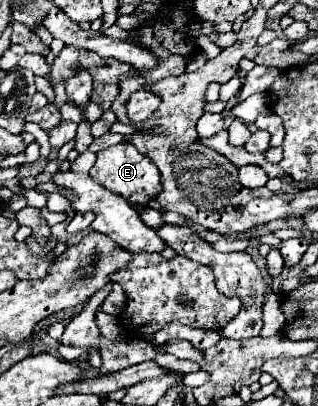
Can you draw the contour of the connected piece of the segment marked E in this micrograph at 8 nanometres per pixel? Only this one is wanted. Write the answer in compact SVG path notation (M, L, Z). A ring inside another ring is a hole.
M120 142L110 148L100 150L96 164L90 168L90 176L98 184L102 184L108 190L114 190L122 198L126 198L126 202L134 208L148 208L150 200L156 200L156 196L162 192L158 166L150 158L140 154L130 142Z

